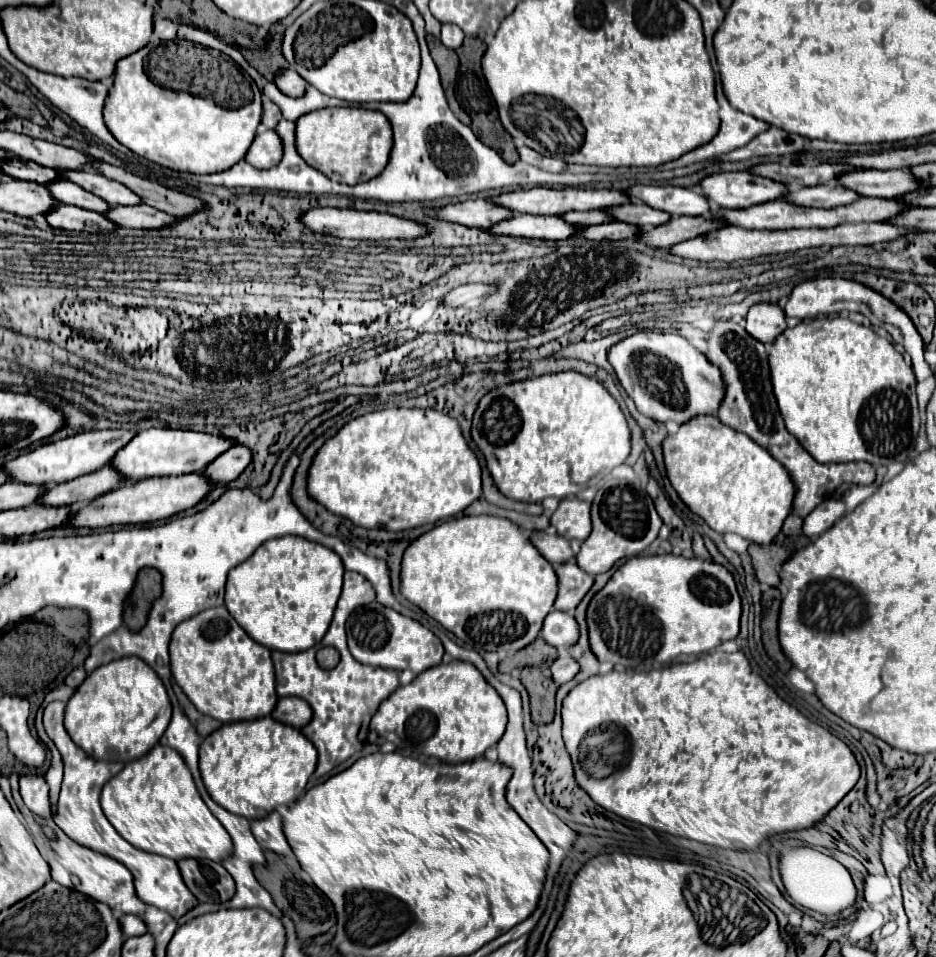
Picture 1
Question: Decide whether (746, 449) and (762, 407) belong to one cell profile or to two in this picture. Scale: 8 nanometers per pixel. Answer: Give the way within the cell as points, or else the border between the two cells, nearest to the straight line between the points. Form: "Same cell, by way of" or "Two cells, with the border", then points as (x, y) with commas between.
Two cells, with the border (718, 416), (724, 425), (748, 435), (750, 439), (753, 439), (760, 447), (764, 447), (768, 453), (772, 454), (774, 459), (777, 459), (783, 465)

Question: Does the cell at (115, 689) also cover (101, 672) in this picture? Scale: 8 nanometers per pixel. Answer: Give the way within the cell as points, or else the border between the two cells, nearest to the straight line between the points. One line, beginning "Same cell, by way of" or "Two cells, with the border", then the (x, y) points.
Same cell, by way of (108, 677)

